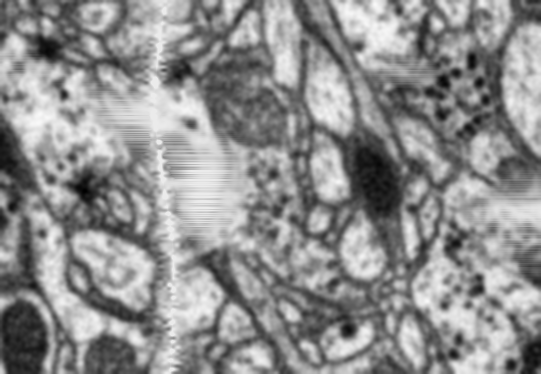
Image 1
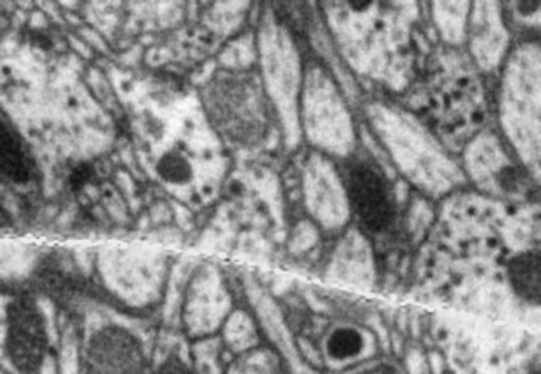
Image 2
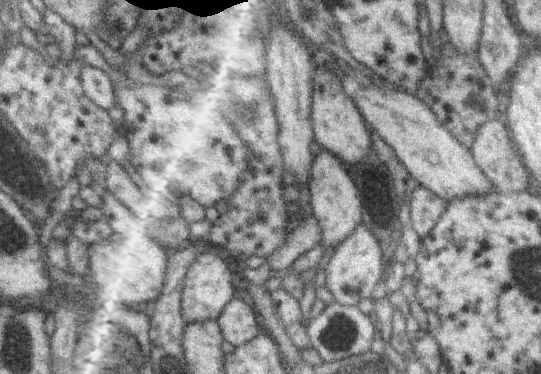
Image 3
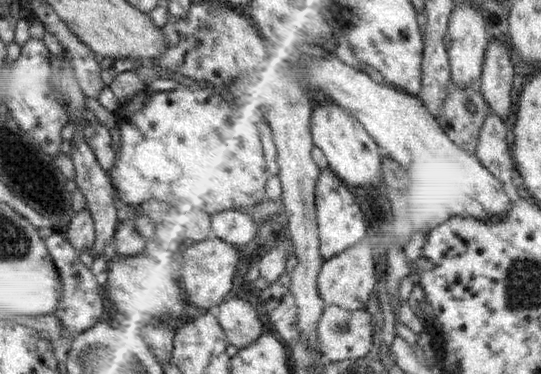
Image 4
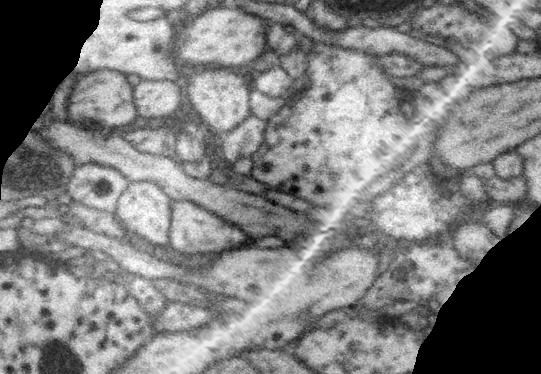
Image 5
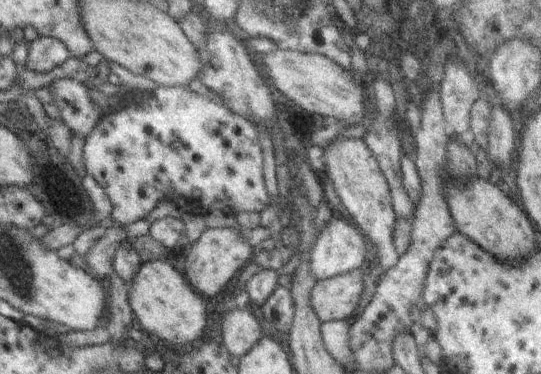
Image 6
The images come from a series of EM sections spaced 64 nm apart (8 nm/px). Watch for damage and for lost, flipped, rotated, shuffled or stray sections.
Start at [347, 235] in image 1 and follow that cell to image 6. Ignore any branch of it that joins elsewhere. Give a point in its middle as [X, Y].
[335, 299]

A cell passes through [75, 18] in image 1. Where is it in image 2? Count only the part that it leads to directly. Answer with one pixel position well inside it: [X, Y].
[104, 8]

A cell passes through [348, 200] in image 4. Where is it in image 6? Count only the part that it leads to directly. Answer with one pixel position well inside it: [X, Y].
[340, 249]

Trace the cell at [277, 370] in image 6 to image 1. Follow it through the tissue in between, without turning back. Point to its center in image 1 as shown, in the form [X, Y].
[250, 371]

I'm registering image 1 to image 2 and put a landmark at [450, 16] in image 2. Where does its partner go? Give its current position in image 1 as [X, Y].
[455, 8]

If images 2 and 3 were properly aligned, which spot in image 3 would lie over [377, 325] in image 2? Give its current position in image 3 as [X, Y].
[374, 318]

